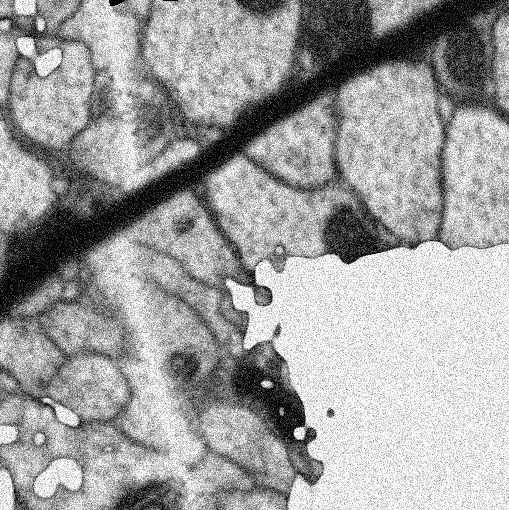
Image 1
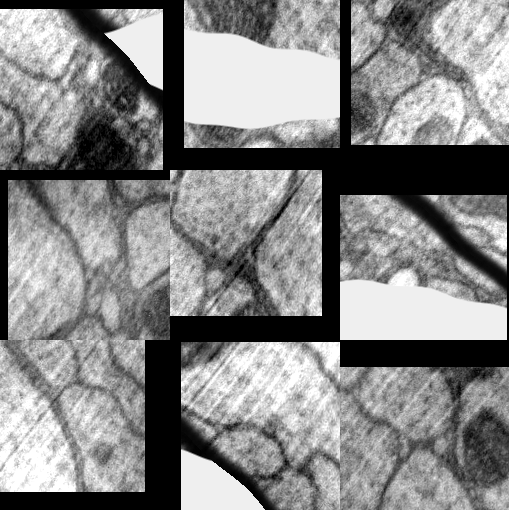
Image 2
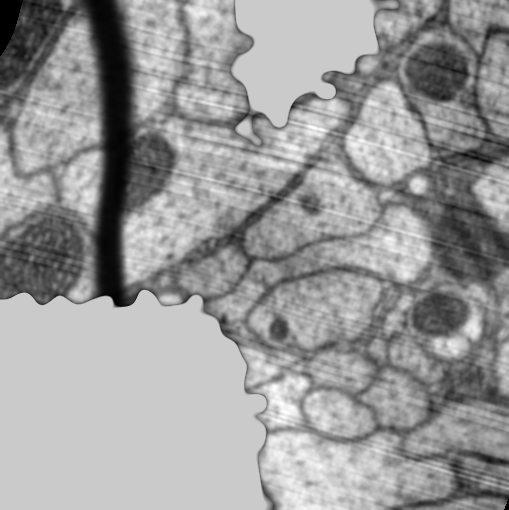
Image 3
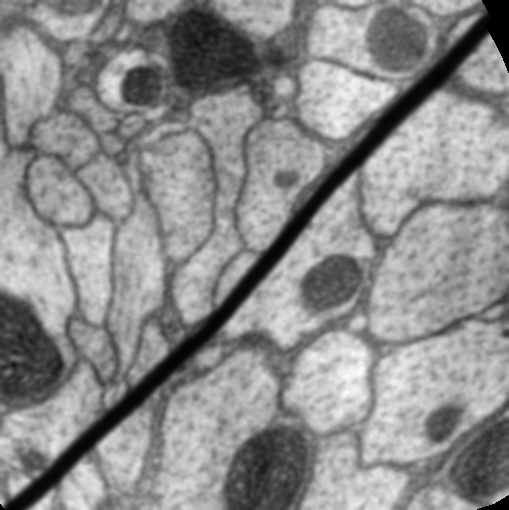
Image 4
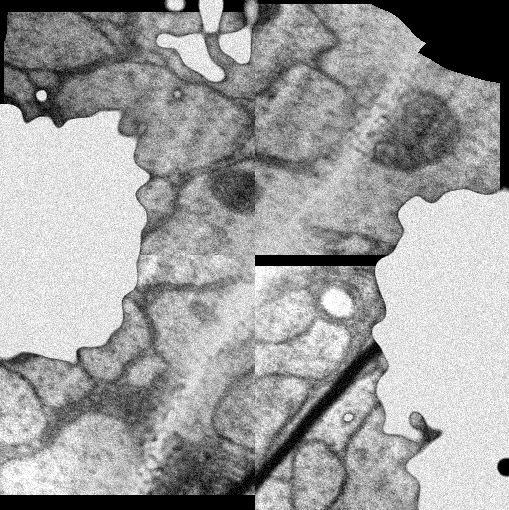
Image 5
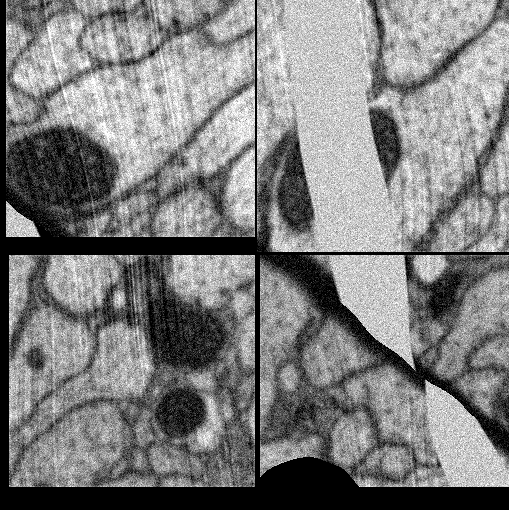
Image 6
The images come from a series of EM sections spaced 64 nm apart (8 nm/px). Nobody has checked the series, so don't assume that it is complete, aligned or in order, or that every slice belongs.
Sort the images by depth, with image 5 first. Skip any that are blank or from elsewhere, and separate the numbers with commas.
5, 4, 2, 3, 6, 1

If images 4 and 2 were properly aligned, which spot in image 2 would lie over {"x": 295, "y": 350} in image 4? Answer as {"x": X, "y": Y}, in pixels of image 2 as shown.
{"x": 456, "y": 398}

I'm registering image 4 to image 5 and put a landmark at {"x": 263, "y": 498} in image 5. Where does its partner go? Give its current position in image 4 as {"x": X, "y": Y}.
{"x": 81, "y": 148}

